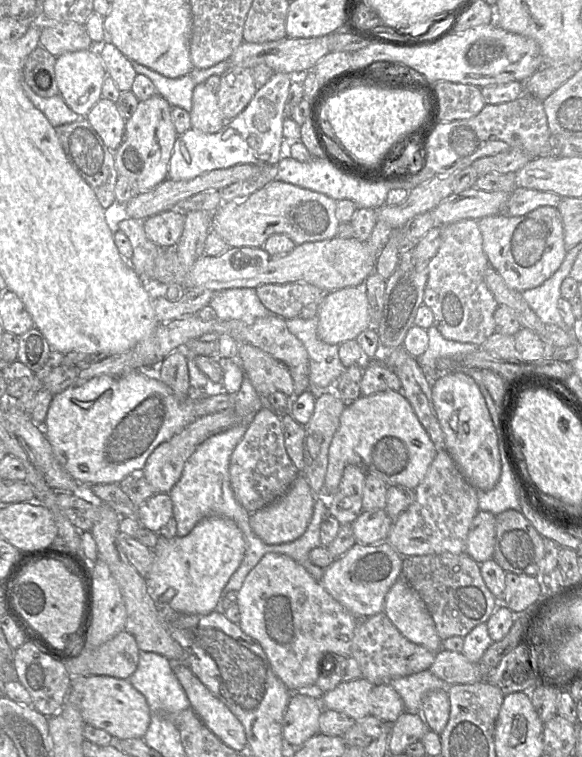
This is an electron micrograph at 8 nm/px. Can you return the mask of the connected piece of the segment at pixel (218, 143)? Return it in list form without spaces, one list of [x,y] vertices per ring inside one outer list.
[[[274,73],[271,79],[256,91],[245,109],[230,121],[226,121],[222,129],[216,133],[204,133],[190,128],[178,134],[168,164],[167,177],[173,181],[190,180],[216,169],[229,168],[238,164],[277,165],[280,159],[290,157],[282,126],[285,119],[285,104],[294,77],[297,76]]]

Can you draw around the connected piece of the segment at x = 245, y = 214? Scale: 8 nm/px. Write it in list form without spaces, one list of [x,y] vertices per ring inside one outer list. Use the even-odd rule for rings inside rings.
[[[275,179],[249,196],[221,203],[211,215],[211,231],[232,247],[263,247],[272,234],[286,234],[296,245],[337,236],[337,201],[325,194]]]

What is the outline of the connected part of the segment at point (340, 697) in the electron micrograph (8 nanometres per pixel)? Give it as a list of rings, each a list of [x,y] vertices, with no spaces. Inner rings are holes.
[[[360,677],[341,682],[333,690],[320,695],[324,710],[334,710],[356,720],[370,715],[369,694],[373,684]]]

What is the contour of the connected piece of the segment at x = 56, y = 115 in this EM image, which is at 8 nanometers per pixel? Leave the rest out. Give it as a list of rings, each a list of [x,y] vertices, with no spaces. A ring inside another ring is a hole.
[[[22,77],[21,84],[26,96],[33,105],[46,116],[53,127],[69,124],[85,118],[74,112],[65,103],[61,95],[58,94],[50,98],[43,98],[32,91],[29,85],[25,82],[24,77]]]

